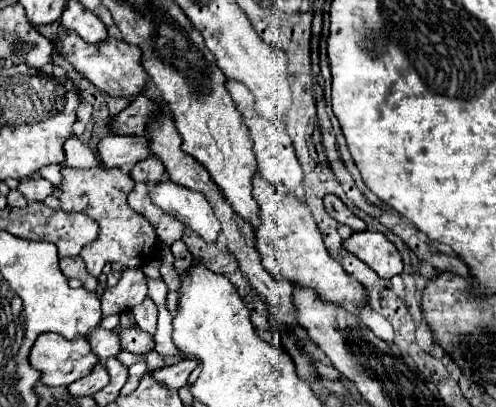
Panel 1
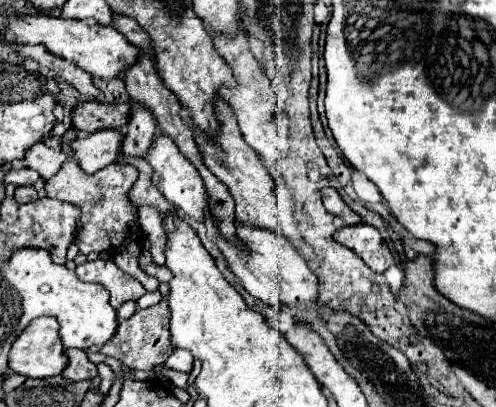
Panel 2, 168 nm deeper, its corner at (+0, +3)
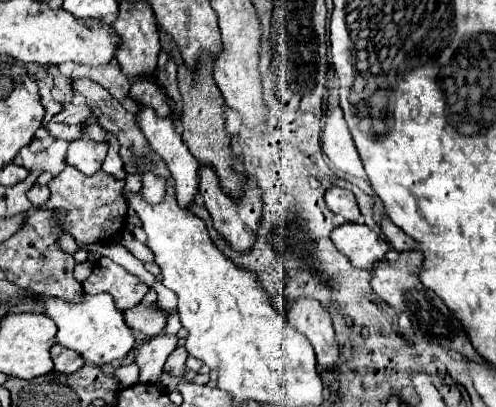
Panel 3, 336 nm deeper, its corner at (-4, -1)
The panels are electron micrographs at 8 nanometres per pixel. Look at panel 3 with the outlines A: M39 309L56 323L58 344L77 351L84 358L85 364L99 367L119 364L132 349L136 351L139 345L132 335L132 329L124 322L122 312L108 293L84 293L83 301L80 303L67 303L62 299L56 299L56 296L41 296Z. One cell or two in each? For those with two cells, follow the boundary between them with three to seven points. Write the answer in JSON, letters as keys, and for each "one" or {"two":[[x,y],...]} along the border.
{"A":"one"}

